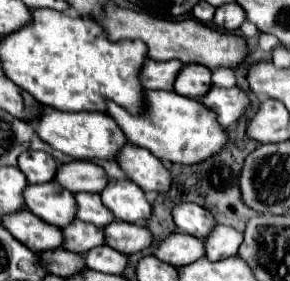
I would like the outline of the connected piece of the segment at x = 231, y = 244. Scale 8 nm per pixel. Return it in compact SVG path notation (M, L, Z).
M215 226L215 230L209 234L205 242L207 258L209 260L223 260L229 256L237 256L239 244L243 242L243 234L231 226Z

